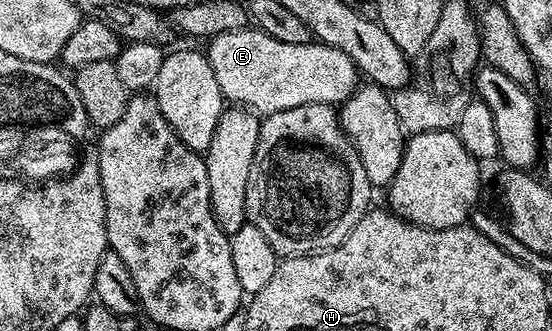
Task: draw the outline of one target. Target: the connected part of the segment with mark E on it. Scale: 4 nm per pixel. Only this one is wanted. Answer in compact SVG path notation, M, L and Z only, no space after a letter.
M256 29L224 31L207 43L211 69L219 81L222 96L230 104L240 105L264 117L283 109L295 109L308 103L340 105L359 86L359 70L342 50L318 41L287 45Z

